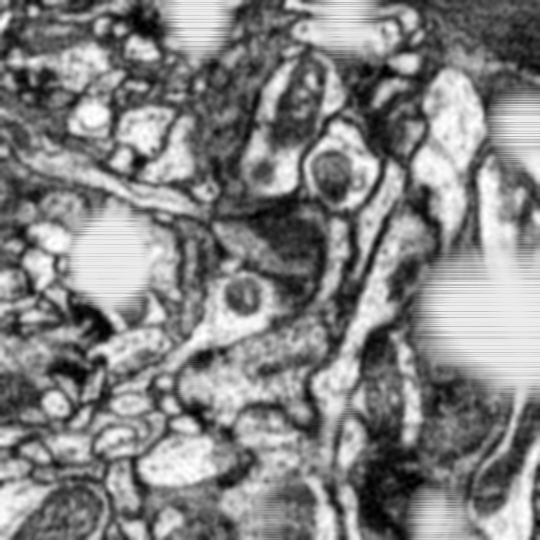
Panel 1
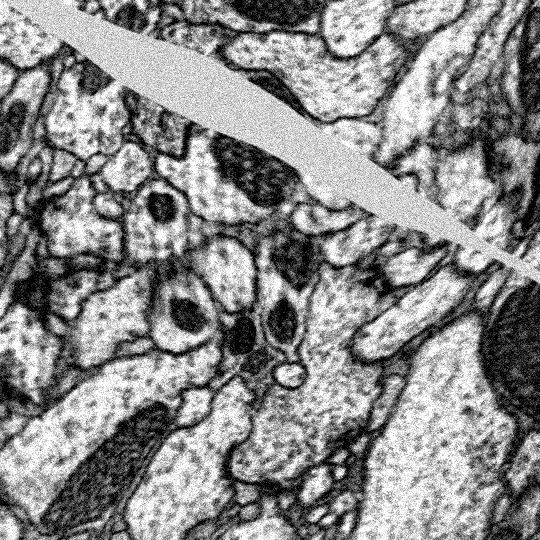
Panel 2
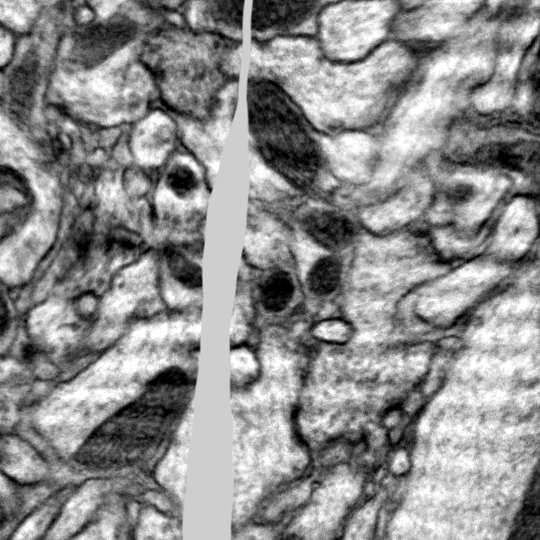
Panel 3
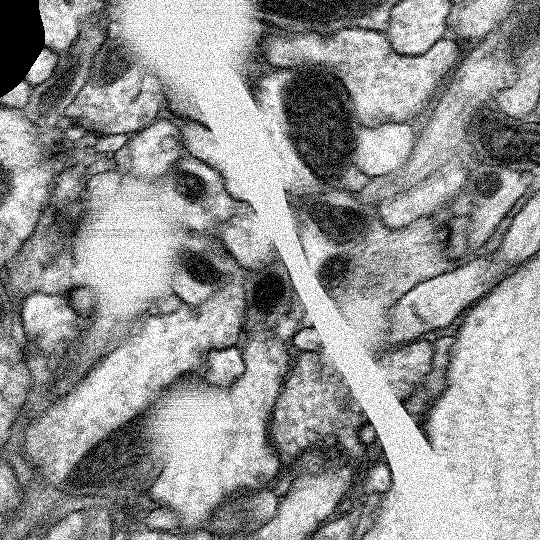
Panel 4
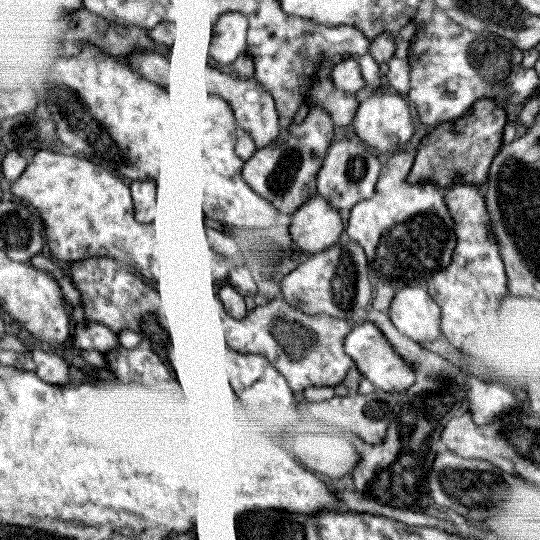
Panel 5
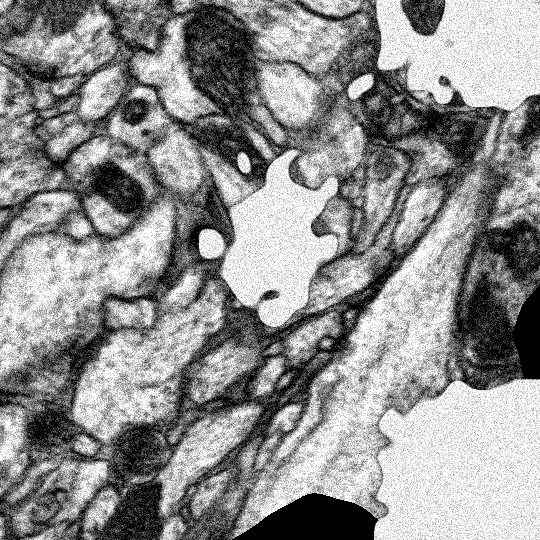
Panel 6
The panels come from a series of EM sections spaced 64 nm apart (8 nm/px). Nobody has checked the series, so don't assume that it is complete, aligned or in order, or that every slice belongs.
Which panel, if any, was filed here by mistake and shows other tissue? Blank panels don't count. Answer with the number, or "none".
1

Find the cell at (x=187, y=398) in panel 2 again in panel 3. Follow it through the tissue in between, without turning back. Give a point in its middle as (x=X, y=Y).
(x=241, y=363)

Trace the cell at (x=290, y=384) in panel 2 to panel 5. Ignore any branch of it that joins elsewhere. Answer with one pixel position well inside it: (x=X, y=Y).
(x=232, y=302)

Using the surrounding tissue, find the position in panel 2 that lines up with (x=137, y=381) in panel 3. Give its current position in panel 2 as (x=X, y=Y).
(x=114, y=416)

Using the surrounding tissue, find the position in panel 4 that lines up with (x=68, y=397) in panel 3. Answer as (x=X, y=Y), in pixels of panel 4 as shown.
(x=61, y=413)

